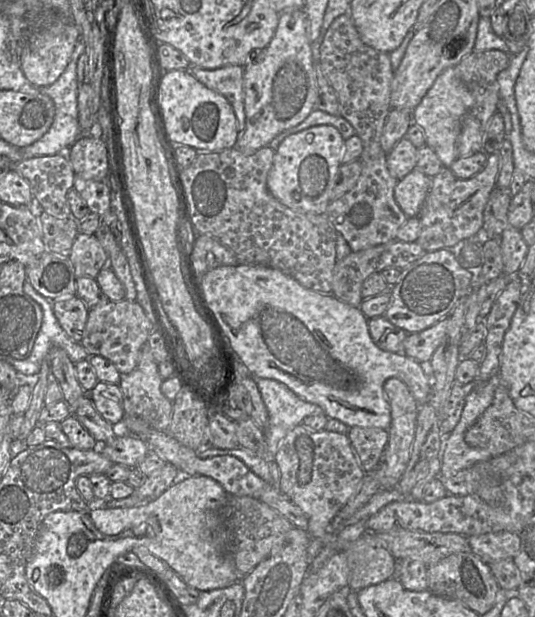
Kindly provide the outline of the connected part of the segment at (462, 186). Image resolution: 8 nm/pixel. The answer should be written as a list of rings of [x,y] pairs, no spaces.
[[[491,153],[487,156],[485,167],[471,178],[460,179],[445,166],[431,178],[430,189],[418,214],[421,231],[416,240],[426,252],[451,248],[481,232],[484,209],[496,187],[499,162],[498,154]]]

